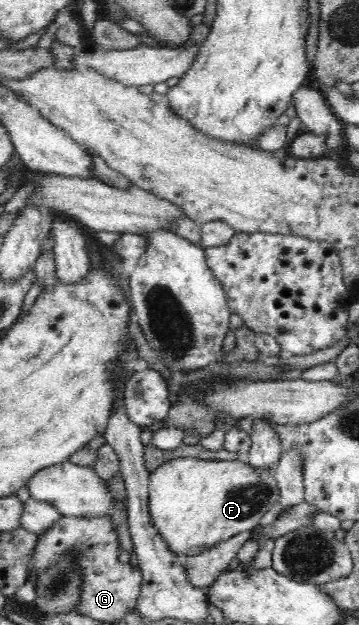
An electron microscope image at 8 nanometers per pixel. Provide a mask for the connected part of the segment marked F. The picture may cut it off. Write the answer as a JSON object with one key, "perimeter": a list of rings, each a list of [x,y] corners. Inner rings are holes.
{"perimeter":[[[237,457],[232,460],[175,458],[166,461],[149,476],[149,509],[153,523],[167,542],[168,548],[181,558],[199,557],[205,550],[234,535],[253,531],[268,510],[278,506],[280,495],[274,468],[256,468],[245,459]]]}

